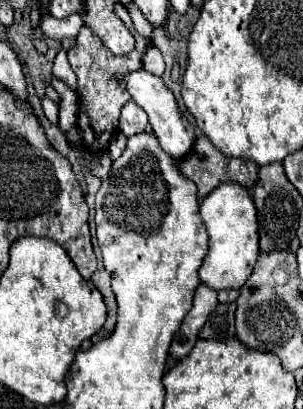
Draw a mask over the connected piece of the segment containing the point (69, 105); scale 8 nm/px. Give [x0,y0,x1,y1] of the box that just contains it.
[52,80,78,132]

